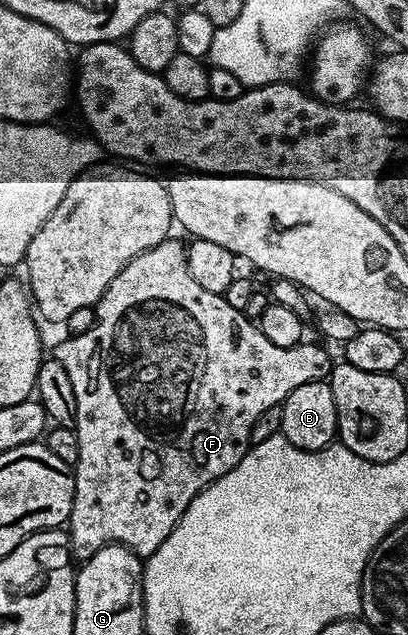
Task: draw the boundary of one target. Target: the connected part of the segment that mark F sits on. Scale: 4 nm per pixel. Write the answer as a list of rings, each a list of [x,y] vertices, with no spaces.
[[[169,237],[161,245],[133,257],[113,277],[109,289],[101,296],[93,308],[95,324],[84,329],[80,335],[71,335],[56,345],[53,358],[65,365],[65,373],[69,373],[69,381],[73,385],[73,397],[77,397],[77,417],[75,418],[75,432],[79,442],[79,456],[73,464],[75,476],[75,492],[73,493],[73,509],[69,520],[69,534],[71,549],[76,560],[82,561],[93,557],[97,549],[110,543],[120,543],[122,547],[134,549],[141,557],[154,553],[158,547],[173,533],[177,521],[185,513],[185,509],[213,481],[217,481],[229,469],[241,461],[241,457],[252,446],[251,434],[253,425],[261,413],[270,407],[278,407],[297,389],[297,385],[318,383],[326,380],[331,374],[333,358],[323,347],[315,343],[304,341],[292,347],[273,345],[265,333],[244,312],[233,309],[226,297],[217,293],[209,293],[209,289],[201,289],[197,281],[193,281],[193,273],[189,273],[187,264],[187,248],[175,237]]]

